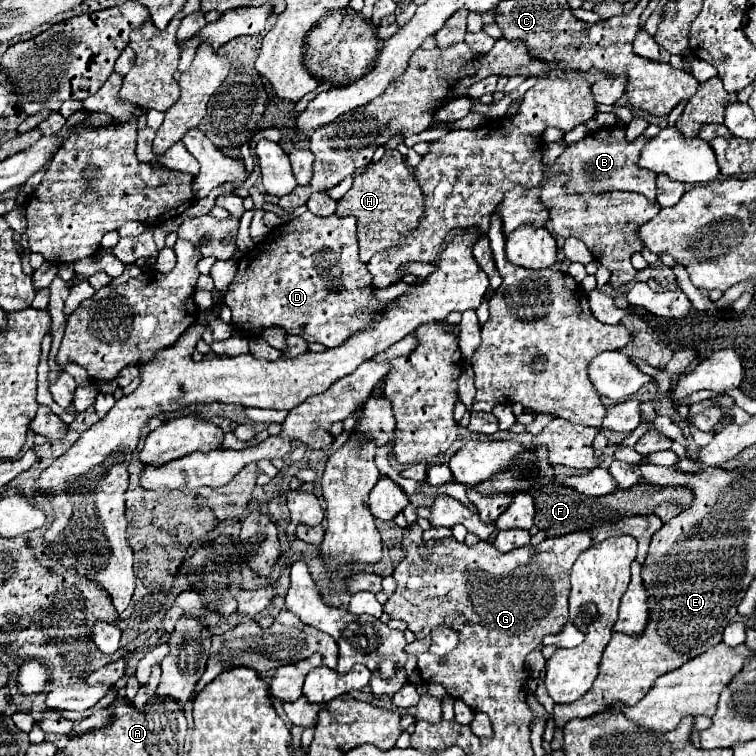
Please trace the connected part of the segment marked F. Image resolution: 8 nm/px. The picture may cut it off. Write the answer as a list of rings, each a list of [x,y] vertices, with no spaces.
[[[646,482],[636,484],[630,490],[616,488],[614,492],[598,498],[584,496],[572,488],[558,484],[548,484],[538,490],[528,490],[528,494],[532,494],[532,498],[536,500],[536,526],[546,532],[546,538],[564,536],[578,530],[590,530],[596,526],[606,526],[634,514],[652,514],[656,504],[662,502],[676,502],[682,506],[682,510],[685,510],[690,507],[694,499],[693,492],[688,486],[652,486]]]

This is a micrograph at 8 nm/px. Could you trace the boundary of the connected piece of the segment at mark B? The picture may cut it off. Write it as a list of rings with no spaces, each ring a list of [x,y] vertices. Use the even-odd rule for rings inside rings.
[[[618,126],[590,132],[588,140],[580,140],[580,144],[566,148],[554,166],[546,166],[544,178],[550,178],[550,176],[564,172],[570,176],[566,190],[576,190],[576,192],[626,190],[626,192],[638,192],[638,194],[646,196],[648,200],[656,200],[656,174],[638,168],[640,148],[646,142],[648,142],[648,138],[644,138],[644,136],[640,136],[636,142],[628,142],[626,130],[618,128]]]

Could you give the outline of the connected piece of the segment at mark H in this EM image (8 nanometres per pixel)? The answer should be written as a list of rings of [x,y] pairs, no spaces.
[[[386,150],[380,162],[368,166],[362,174],[356,174],[352,188],[342,200],[338,200],[336,210],[336,214],[340,216],[354,216],[358,220],[358,242],[362,262],[368,262],[380,250],[402,244],[410,228],[416,228],[422,212],[422,190],[398,150]]]

